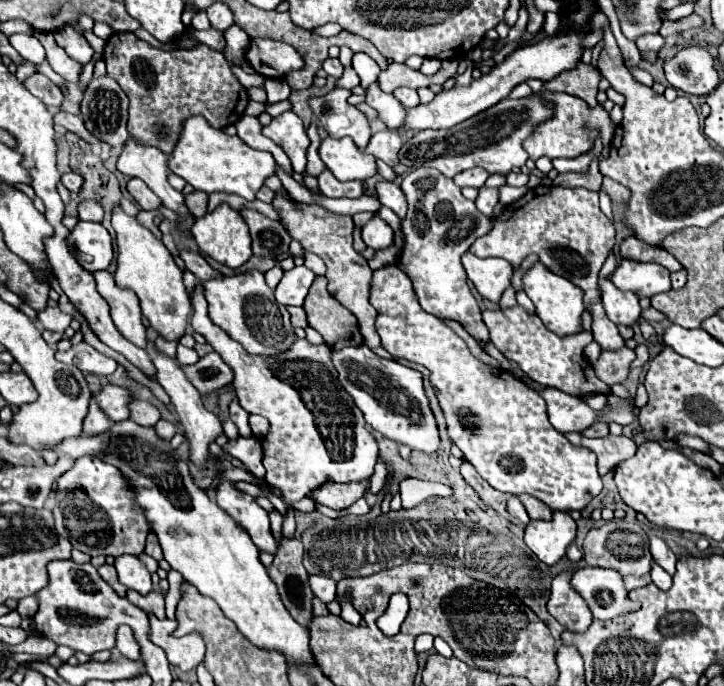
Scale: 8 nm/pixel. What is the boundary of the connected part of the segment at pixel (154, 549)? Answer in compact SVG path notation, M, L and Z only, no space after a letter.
M153 532L147 536L147 548L145 548L145 552L149 554L149 556L153 556L155 560L163 559L162 548L159 544L159 540Z

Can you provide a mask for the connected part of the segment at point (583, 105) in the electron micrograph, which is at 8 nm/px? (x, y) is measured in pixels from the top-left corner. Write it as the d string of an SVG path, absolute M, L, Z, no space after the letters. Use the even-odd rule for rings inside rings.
M545 92L545 94L549 96L551 102L555 102L555 116L543 122L533 132L533 136L523 142L523 148L527 150L531 160L537 160L541 156L547 156L551 160L553 158L577 158L593 148L597 137L600 137L605 146L611 145L616 126L611 121L609 112L601 104L591 108L587 106L587 102L565 92Z

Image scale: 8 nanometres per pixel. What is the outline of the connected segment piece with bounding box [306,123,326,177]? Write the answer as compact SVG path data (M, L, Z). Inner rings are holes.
M312 123L307 130L307 135L311 140L311 144L307 150L306 172L313 177L317 177L324 169L326 169L326 166L318 154L321 138L318 134L317 128L317 123Z

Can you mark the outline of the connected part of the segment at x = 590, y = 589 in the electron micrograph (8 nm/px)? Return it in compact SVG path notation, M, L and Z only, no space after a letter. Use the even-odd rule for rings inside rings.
M585 566L571 576L575 592L583 594L589 610L599 620L611 620L623 612L631 612L637 606L627 600L623 578L615 570Z

